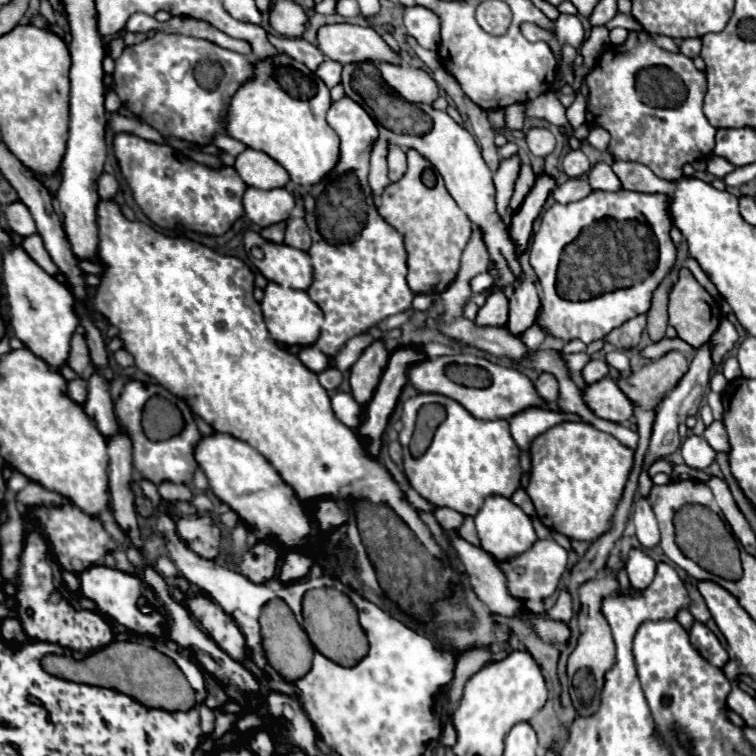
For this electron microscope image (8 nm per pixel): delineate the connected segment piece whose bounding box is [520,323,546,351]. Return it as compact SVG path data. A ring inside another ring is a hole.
M534 323L532 327L528 327L522 335L520 335L520 341L526 345L526 349L530 349L530 351L536 351L538 347L540 347L540 343L544 341L544 333L542 333L542 329Z

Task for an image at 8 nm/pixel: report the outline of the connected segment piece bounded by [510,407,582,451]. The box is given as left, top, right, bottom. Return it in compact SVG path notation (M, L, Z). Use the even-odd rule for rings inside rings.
M532 407L510 419L510 433L512 433L514 441L518 443L518 447L528 451L530 441L534 437L538 437L546 429L558 425L560 421L582 422L582 419L572 413L556 413L556 411L550 411L544 407Z

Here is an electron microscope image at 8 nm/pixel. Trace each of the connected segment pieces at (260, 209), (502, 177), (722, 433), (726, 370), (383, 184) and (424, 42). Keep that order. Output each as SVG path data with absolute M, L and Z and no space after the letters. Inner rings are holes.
M248 187L244 193L244 213L258 227L268 227L290 219L294 209L294 197L286 189L254 189Z
M512 155L500 161L498 171L494 173L494 187L496 187L496 211L500 217L506 215L510 197L514 193L514 183L520 173L520 157Z
M714 421L710 427L706 427L706 433L704 433L706 441L710 443L710 447L714 451L724 451L728 453L730 451L730 443L728 443L728 433L722 425L722 421Z
M730 356L723 362L723 375L729 382L741 377L739 363L735 356Z
M376 141L374 149L372 149L372 159L370 159L370 173L368 173L368 185L372 189L372 197L378 199L382 195L382 191L390 185L388 179L388 167L386 167L386 141Z
M406 7L404 25L408 33L426 49L438 49L440 17L426 7Z

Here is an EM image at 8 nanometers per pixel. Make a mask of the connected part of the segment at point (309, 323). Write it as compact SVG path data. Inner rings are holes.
M268 283L264 289L264 299L262 299L262 313L264 313L264 323L266 329L270 331L272 339L278 341L280 345L314 345L322 333L324 325L324 313L322 309L308 297L306 291L294 291L294 289L284 289L278 283Z

